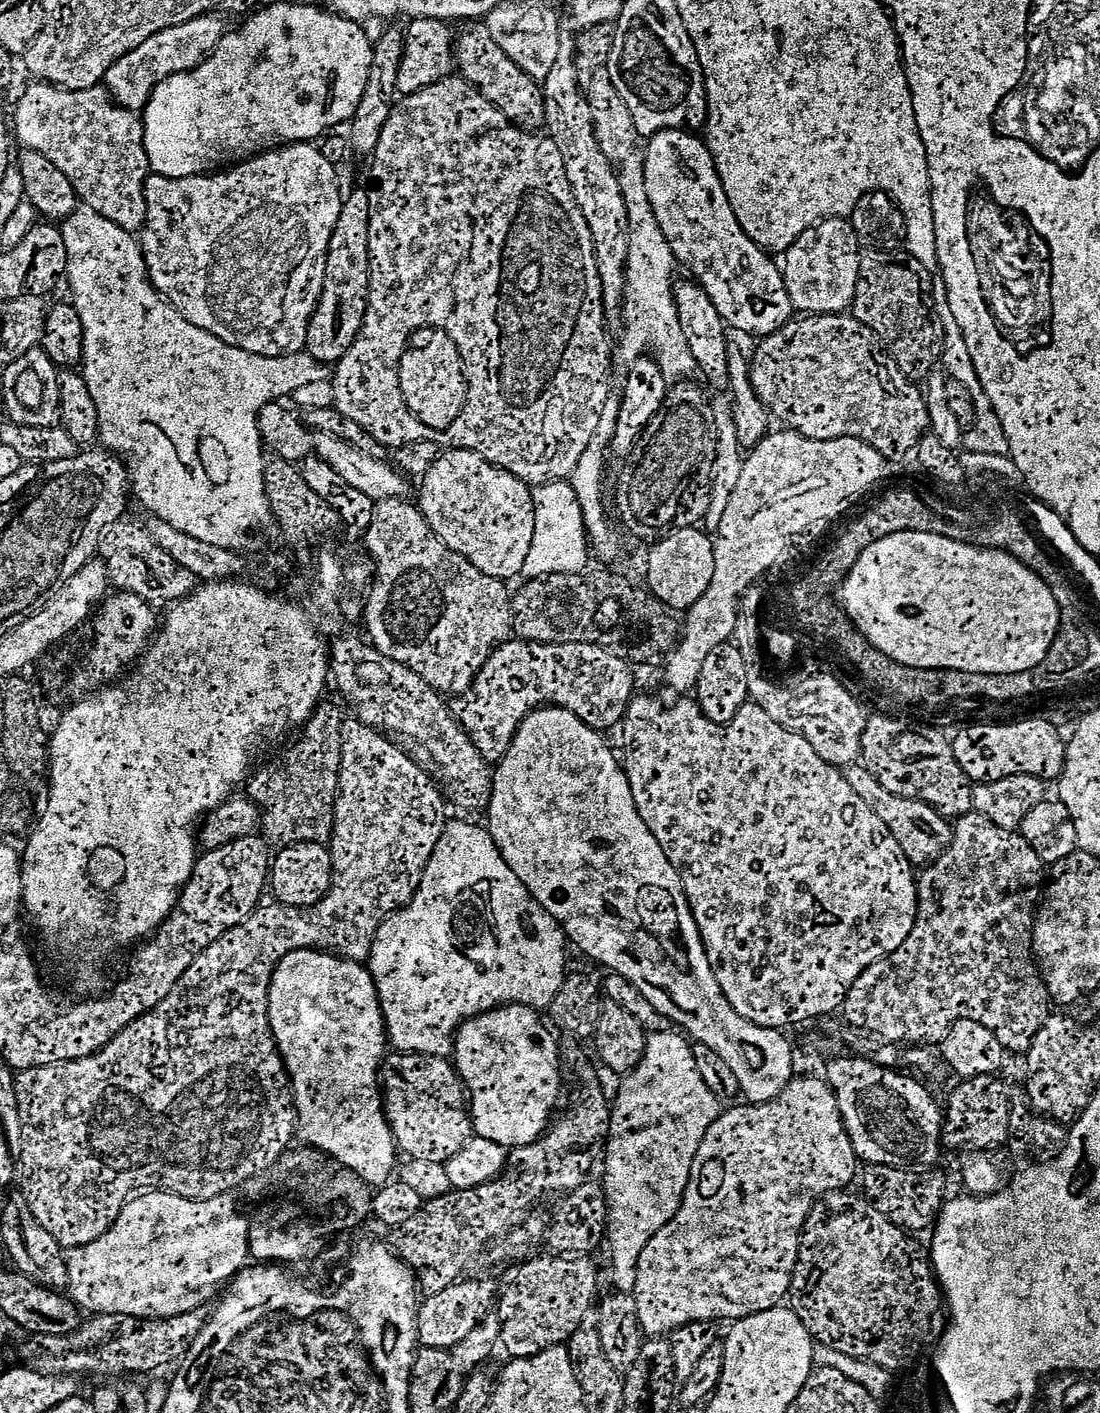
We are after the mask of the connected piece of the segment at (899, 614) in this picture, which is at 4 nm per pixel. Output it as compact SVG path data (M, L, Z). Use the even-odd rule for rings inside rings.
M903 532L890 534L890 538L882 538L874 542L874 546L866 546L862 550L862 558L854 562L854 570L848 572L843 584L838 589L838 604L843 615L854 622L860 635L874 645L886 658L894 658L894 662L902 662L902 666L915 668L945 668L946 670L962 670L974 674L1002 674L1005 678L1019 678L1024 672L1033 672L1050 654L1050 646L1060 629L1060 607L1054 602L1054 594L1034 570L1030 570L1018 558L1009 552L996 548L976 548L974 545L955 541L953 538L940 537L938 534L918 534L917 532Z

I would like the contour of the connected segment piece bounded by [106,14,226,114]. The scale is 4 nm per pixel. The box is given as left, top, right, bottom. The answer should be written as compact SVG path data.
M205 14L194 18L190 22L182 22L178 26L170 26L154 38L146 38L142 46L130 50L108 71L106 85L108 84L111 98L117 104L128 108L132 114L139 113L147 108L152 101L154 90L159 84L164 84L174 74L182 74L194 70L204 60L211 56L216 47L226 35L226 27L216 14Z

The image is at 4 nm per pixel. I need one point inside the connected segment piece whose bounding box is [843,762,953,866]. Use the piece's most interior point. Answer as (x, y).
(924, 835)

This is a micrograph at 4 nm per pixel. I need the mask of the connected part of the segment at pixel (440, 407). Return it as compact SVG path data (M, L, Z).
M422 328L410 343L405 347L404 356L400 359L400 385L404 401L410 411L414 413L426 426L434 430L443 431L448 428L458 414L462 413L463 406L466 405L467 382L464 373L464 362L462 354L452 337L445 334L440 328Z

